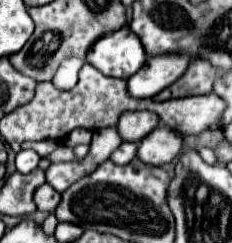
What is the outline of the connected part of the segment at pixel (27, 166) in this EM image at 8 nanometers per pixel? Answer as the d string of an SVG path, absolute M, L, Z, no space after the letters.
M20 150L16 154L16 170L22 174L32 172L38 166L38 162L40 162L40 156L34 150Z

